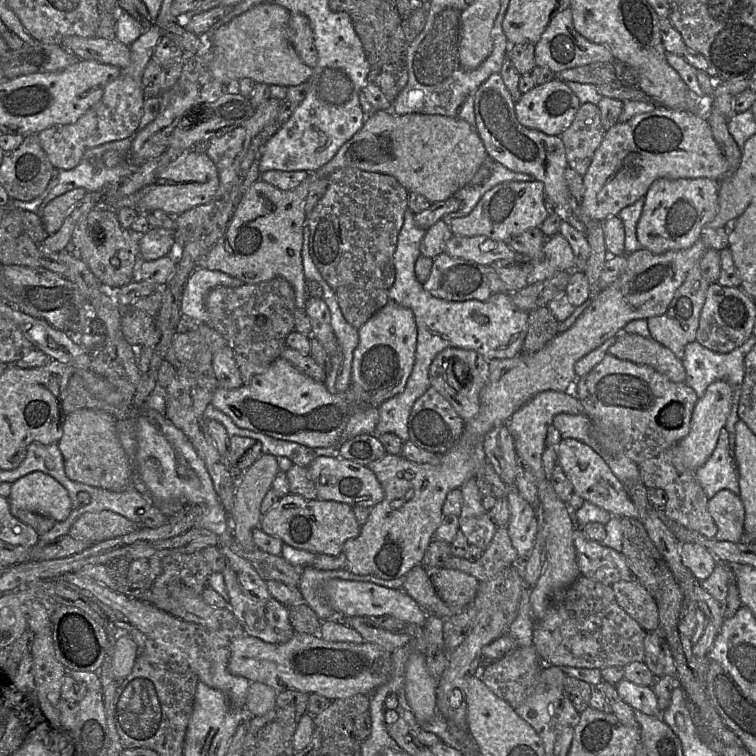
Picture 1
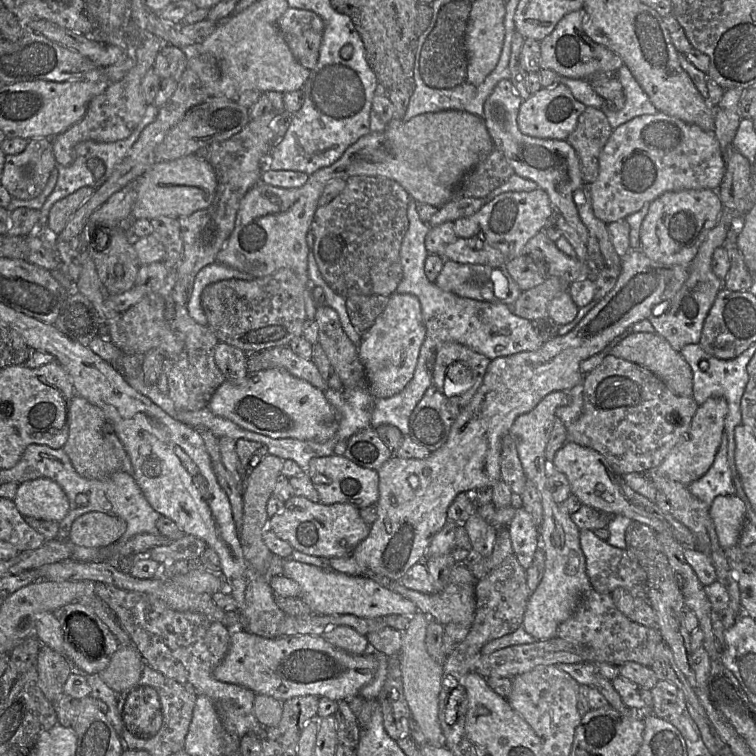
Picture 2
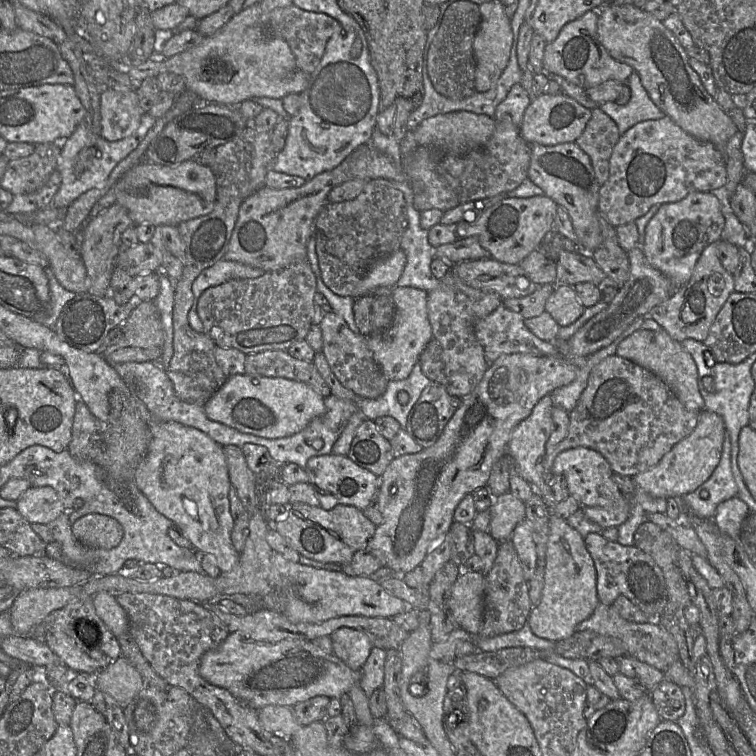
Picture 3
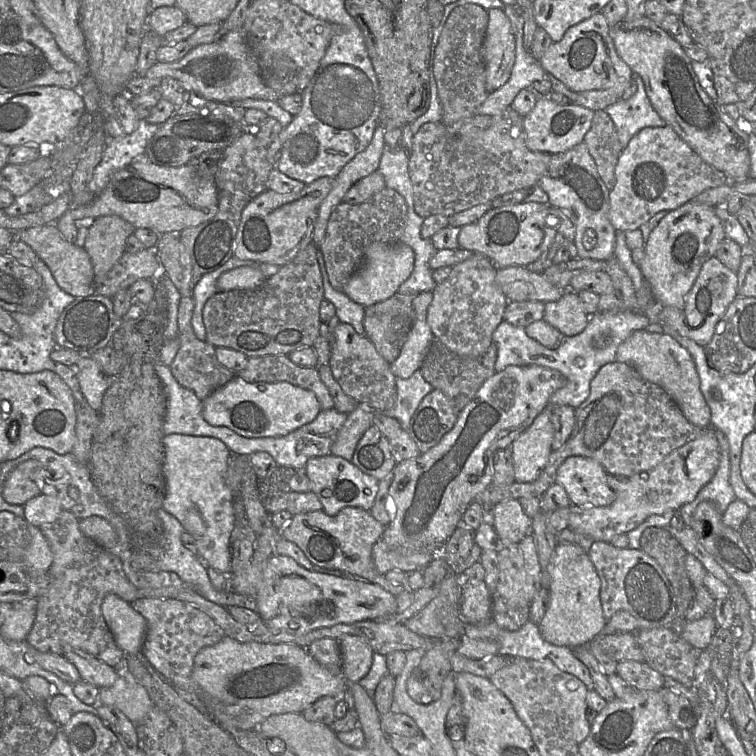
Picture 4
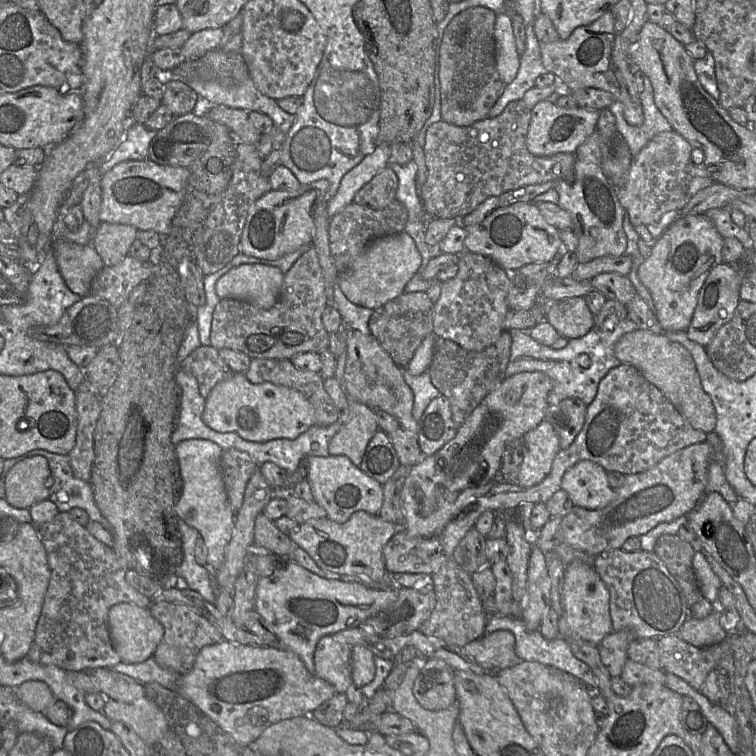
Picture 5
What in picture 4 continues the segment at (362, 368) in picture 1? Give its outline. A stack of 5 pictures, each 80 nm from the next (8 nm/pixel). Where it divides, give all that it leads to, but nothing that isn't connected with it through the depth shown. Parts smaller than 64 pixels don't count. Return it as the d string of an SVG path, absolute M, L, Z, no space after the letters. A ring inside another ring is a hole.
M420 292L413 299L414 321L402 345L399 356L391 363L391 370L396 378L407 379L421 364L435 339L428 324L428 307L433 300L432 292ZM236 375L204 402L203 417L212 426L229 428L247 438L285 436L312 422L322 410L316 395L288 382L245 381Z

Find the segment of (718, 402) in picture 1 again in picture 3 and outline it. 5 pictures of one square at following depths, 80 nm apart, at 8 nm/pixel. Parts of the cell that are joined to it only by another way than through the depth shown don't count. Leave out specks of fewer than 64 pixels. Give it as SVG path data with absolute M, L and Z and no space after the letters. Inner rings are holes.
M706 409L699 412L695 429L667 452L654 467L632 476L635 490L657 498L683 497L702 485L719 464L725 425L722 417Z

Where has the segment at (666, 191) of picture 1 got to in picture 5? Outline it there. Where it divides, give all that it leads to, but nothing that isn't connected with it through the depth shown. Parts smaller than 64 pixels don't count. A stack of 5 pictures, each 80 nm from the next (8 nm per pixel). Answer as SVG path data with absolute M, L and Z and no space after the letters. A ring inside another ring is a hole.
M704 215L677 218L655 240L650 254L640 264L638 277L651 293L655 316L666 331L686 331L689 327L698 293L709 273L722 260L723 237Z

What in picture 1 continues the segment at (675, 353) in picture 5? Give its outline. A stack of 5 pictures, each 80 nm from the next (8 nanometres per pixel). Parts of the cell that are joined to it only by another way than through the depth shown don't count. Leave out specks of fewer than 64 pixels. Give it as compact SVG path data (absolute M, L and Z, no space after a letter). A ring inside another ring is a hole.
M622 332L608 353L622 360L645 364L673 382L683 383L686 371L682 360L651 337Z

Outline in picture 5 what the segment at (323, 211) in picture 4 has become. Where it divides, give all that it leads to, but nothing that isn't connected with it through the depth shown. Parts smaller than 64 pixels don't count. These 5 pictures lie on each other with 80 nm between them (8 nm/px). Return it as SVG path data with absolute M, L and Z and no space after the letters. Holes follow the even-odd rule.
M377 143L375 150L342 178L337 193L327 202L327 212L332 218L353 202L356 193L377 173L388 166L390 145Z

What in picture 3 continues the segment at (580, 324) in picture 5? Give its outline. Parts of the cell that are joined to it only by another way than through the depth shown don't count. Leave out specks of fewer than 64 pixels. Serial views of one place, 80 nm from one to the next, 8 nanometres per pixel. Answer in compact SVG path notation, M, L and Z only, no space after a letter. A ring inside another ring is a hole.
M557 284L545 305L545 311L560 327L574 323L584 309L574 288L566 284Z

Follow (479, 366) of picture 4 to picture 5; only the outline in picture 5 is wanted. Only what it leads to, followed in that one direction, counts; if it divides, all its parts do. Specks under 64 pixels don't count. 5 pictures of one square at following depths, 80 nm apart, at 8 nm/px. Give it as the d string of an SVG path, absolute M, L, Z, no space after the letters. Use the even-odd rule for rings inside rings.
M503 331L497 341L483 351L464 349L452 340L437 337L433 359L427 372L431 382L446 396L451 405L453 420L461 426L473 410L504 381L511 356L512 338Z

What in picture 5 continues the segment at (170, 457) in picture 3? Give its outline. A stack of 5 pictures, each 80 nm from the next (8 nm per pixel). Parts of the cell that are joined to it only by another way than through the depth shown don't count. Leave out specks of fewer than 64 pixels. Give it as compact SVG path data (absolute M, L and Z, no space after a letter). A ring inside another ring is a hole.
M188 439L175 445L181 488L174 505L174 515L199 532L207 547L206 566L212 573L216 573L223 563L235 523L235 512L228 501L220 469L223 451L217 443L206 439Z

